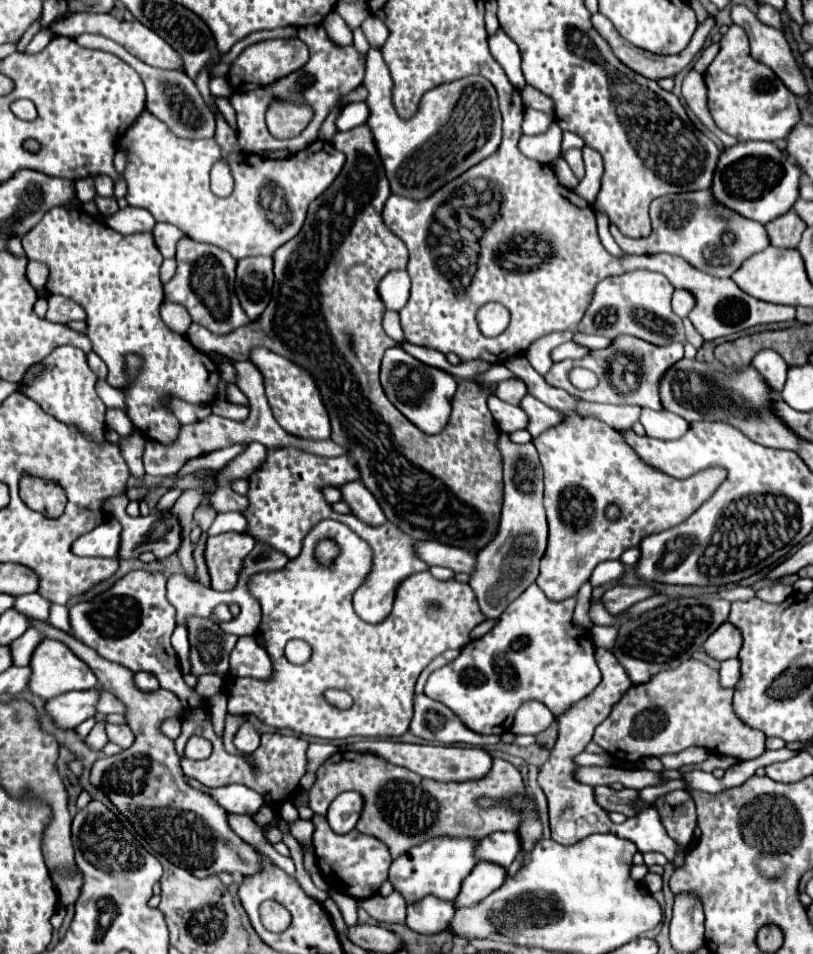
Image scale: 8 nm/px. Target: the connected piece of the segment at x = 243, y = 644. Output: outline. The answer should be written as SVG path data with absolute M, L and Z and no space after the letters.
M241 637L231 653L231 677L255 677L255 679L267 679L271 669L271 659L265 653L263 647L255 643L253 637Z

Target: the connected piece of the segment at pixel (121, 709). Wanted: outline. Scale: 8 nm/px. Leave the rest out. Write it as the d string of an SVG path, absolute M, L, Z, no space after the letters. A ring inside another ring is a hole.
M105 691L105 693L99 695L97 713L99 713L99 719L105 717L105 715L111 715L111 713L121 713L121 715L125 715L125 705L121 705L121 701L117 701L117 697L113 697L111 693Z

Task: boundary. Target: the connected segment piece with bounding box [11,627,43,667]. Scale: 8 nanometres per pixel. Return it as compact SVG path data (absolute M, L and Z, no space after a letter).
M31 627L31 629L25 631L17 641L13 641L13 645L11 645L13 663L19 665L19 667L21 667L21 665L29 665L31 655L33 655L35 647L41 643L41 639L43 639L41 631L35 629L35 627Z

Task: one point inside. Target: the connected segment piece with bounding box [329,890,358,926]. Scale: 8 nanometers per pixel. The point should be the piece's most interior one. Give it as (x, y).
(349, 909)

